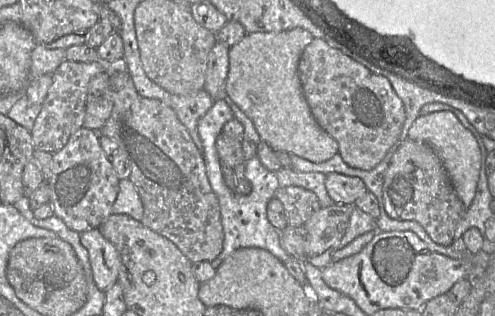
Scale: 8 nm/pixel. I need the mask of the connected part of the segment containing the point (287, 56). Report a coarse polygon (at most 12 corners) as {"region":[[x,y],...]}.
{"region":[[302,28],[229,48],[226,94],[261,141],[313,163],[338,143],[298,75]]}

